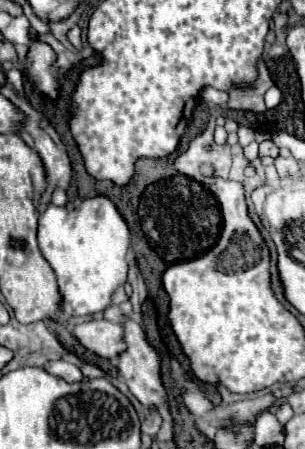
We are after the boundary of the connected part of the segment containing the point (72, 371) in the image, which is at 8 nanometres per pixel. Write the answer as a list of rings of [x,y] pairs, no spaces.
[[[48,361],[48,363],[44,365],[44,369],[46,369],[48,373],[52,373],[52,375],[64,379],[66,383],[82,381],[82,371],[80,371],[76,365],[68,363],[68,361]]]

